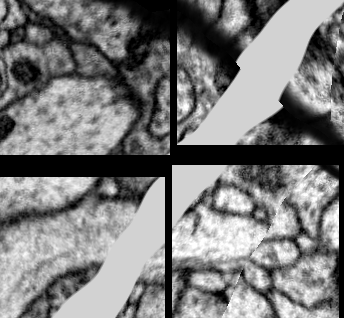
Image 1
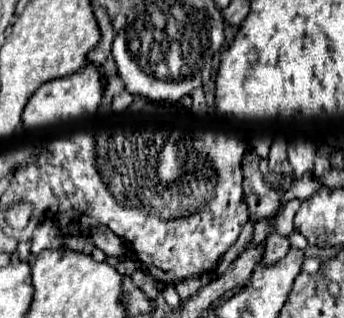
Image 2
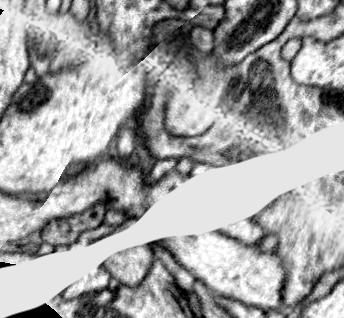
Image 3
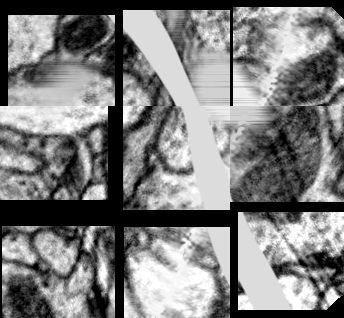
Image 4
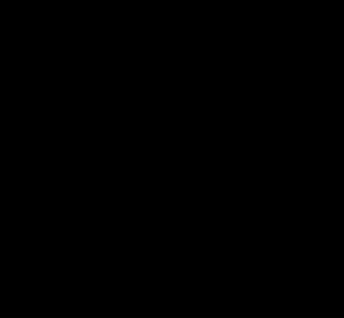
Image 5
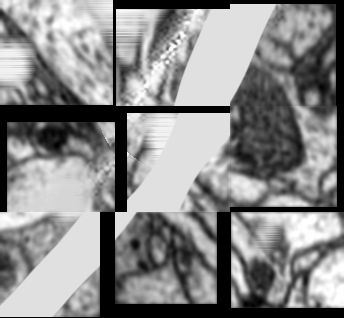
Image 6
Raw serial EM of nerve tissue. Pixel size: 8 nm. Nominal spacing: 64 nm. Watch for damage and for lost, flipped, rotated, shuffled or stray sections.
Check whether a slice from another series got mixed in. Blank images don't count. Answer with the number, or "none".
2

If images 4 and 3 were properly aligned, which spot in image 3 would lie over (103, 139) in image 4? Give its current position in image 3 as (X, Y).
(125, 133)

